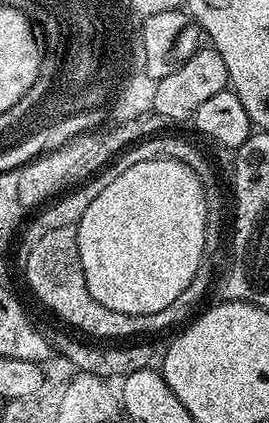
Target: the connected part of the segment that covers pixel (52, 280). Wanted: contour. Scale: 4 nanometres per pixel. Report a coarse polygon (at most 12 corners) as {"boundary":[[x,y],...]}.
{"boundary":[[75,229],[25,257],[33,296],[92,340],[179,327],[208,290],[207,269],[153,314],[114,312],[86,288]]}

